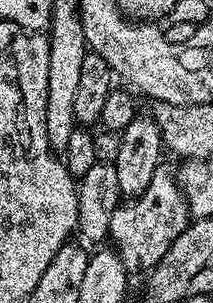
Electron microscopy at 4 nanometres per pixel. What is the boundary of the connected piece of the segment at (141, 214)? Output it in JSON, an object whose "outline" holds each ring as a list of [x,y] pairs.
{"outline":[[[166,164],[158,165],[152,176],[152,182],[148,184],[148,188],[144,188],[144,192],[139,198],[123,201],[116,208],[116,212],[112,212],[109,241],[112,243],[113,249],[117,250],[120,260],[128,272],[153,270],[154,265],[164,256],[164,252],[168,252],[168,248],[172,248],[172,244],[176,244],[176,236],[180,236],[180,232],[184,232],[184,228],[189,226],[192,221],[190,206],[178,187],[175,171],[169,170],[167,166]]]}

